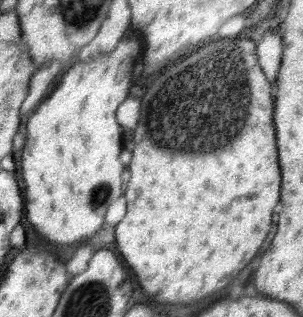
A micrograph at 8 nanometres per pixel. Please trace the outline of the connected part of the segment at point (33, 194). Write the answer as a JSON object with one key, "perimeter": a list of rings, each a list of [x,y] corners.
{"perimeter":[[[127,31],[111,52],[89,58],[89,62],[77,61],[67,69],[61,82],[47,98],[43,97],[41,105],[34,109],[27,122],[27,136],[23,149],[21,169],[23,181],[27,186],[24,200],[25,220],[29,221],[37,235],[47,243],[55,245],[71,245],[77,247],[83,241],[91,239],[104,223],[107,207],[121,197],[123,189],[123,171],[120,153],[125,147],[123,143],[123,127],[119,125],[116,111],[119,104],[128,98],[133,83],[133,65],[135,59],[143,51],[143,39],[139,32]]]}

